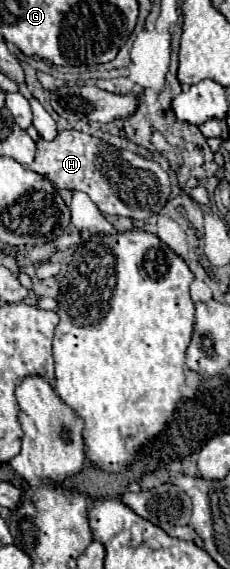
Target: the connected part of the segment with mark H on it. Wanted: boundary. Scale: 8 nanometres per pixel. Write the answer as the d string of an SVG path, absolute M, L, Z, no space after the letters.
M62 130L56 140L38 140L38 152L30 166L46 176L56 188L86 192L104 214L126 216L132 220L148 220L156 216L168 202L170 178L158 162L146 160L128 150L118 150L92 134L78 130Z

